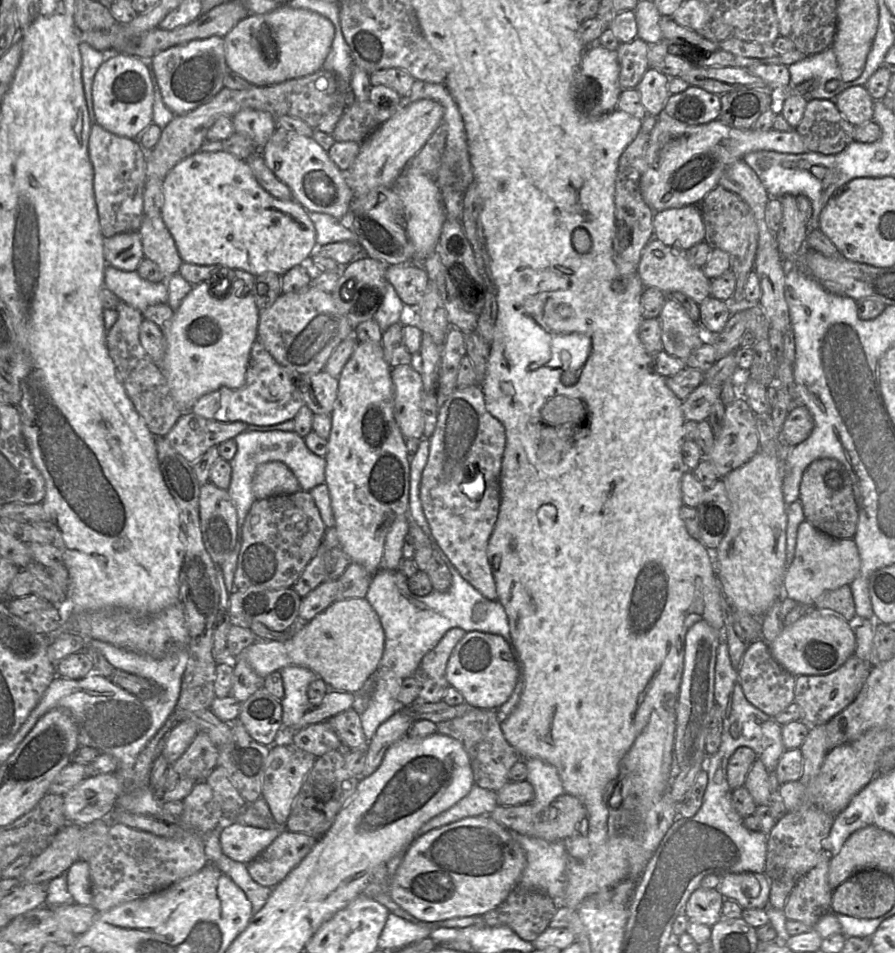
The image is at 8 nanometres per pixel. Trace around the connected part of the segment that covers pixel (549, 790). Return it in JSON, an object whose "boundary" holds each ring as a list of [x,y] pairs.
{"boundary":[[[538,758],[524,759],[527,766],[526,781],[532,785],[535,793],[530,803],[547,807],[565,793],[555,767]]]}

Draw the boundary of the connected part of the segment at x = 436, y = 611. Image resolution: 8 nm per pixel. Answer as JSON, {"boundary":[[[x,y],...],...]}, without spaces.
{"boundary":[[[434,538],[429,539],[431,547],[445,563],[452,575],[452,586],[448,592],[433,590],[426,596],[413,594],[407,577],[398,570],[381,567],[372,577],[366,599],[377,613],[385,634],[385,647],[382,659],[373,674],[373,692],[365,711],[360,714],[364,735],[368,741],[378,727],[387,721],[400,707],[397,695],[404,679],[413,677],[423,657],[431,651],[443,636],[452,628],[466,632],[481,631],[502,636],[511,651],[515,646],[509,630],[509,621],[504,607],[498,601],[483,596],[467,582]]]}

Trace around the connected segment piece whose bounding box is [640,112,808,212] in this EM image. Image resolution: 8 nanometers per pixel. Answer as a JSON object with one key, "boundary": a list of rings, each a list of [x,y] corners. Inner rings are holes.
{"boundary":[[[662,112],[650,133],[640,190],[654,212],[686,205],[698,205],[719,184],[723,172],[734,162],[760,150],[800,154],[808,152],[800,135],[792,129],[741,130],[719,120],[689,125]]]}

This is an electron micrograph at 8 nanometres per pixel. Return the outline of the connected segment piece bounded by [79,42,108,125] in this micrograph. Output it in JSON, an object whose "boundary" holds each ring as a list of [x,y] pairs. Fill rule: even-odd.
{"boundary":[[[80,42],[79,51],[82,59],[82,82],[85,102],[91,125],[96,124],[93,108],[92,85],[95,74],[105,61],[108,52],[101,52],[86,42]]]}

